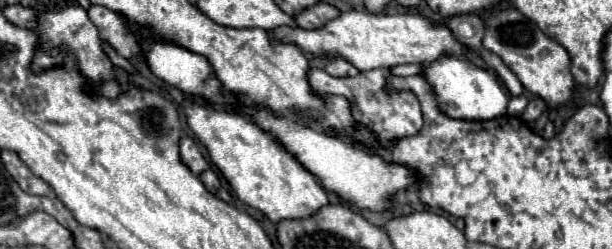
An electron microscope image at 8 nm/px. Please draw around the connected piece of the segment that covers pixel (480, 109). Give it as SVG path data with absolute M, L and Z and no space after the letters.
M443 56L437 62L431 62L425 68L423 76L433 86L439 108L451 118L487 122L507 114L509 96L501 90L501 86L497 84L497 78L491 72L469 64L467 60L459 60L455 56Z

